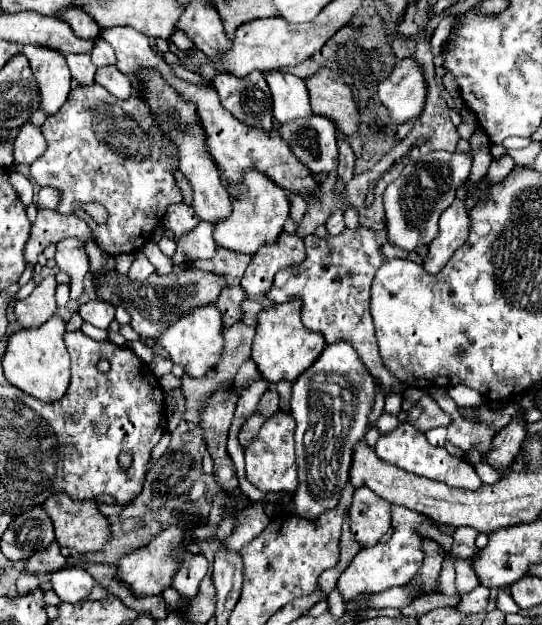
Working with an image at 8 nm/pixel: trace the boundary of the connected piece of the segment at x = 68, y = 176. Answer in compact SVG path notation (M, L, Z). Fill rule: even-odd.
M96 84L78 86L78 88L70 90L66 104L64 104L52 118L48 118L48 120L42 124L42 134L44 134L44 138L46 138L48 148L46 148L46 152L44 152L36 162L30 164L30 176L32 176L32 180L34 180L38 186L50 186L50 188L58 190L58 192L60 192L60 202L58 202L58 206L56 206L56 212L58 212L58 214L70 214L70 212L74 210L74 212L92 228L94 242L98 244L98 248L100 248L102 252L110 254L110 256L132 254L132 252L140 250L140 248L150 240L152 230L154 230L156 226L160 226L160 222L162 222L162 218L164 218L164 214L166 214L166 208L168 208L170 204L174 204L174 202L182 202L182 194L180 194L180 190L178 190L178 186L176 186L176 182L174 182L174 172L178 170L178 166L176 166L176 146L174 146L172 142L168 142L168 138L164 138L164 134L160 134L160 130L156 130L156 124L154 124L152 118L148 116L148 106L146 106L140 98L136 98L136 96L130 96L130 98L126 98L126 100L118 100L118 98L114 100L102 86L96 86ZM74 202L78 202L78 204L90 204L90 202L102 204L102 206L106 208L106 212L108 212L108 220L106 220L104 224L98 224L86 210L74 208Z

